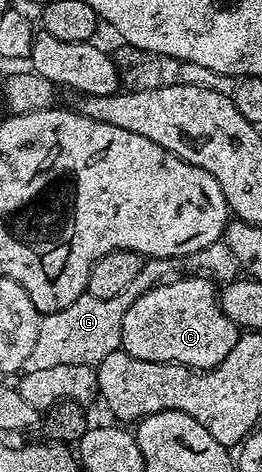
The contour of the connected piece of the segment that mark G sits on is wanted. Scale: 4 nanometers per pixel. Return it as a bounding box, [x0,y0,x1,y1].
[23,239,241,372]

